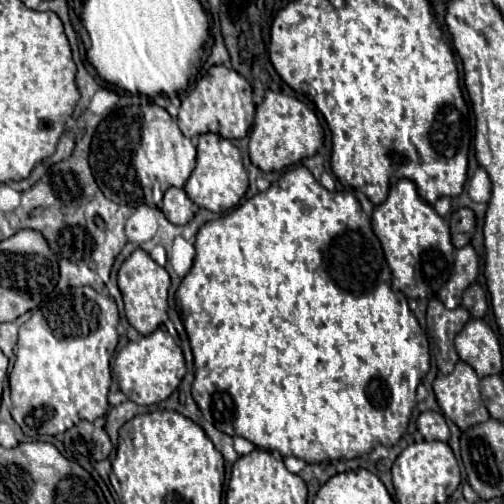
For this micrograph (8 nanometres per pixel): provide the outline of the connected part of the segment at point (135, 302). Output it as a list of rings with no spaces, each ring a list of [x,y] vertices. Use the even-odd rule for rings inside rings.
[[[137,248],[119,268],[119,288],[123,294],[123,302],[125,302],[125,316],[129,320],[129,324],[143,336],[147,336],[149,332],[157,330],[168,320],[168,292],[169,292],[169,274],[165,268],[161,268],[155,260],[151,260],[151,256]]]

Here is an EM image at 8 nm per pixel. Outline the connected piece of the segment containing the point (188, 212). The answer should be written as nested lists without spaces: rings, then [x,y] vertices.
[[[169,188],[163,196],[163,214],[171,224],[187,224],[195,215],[195,204],[187,198],[183,188]]]

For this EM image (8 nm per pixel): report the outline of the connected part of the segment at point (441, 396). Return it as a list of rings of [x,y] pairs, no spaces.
[[[459,362],[451,374],[439,376],[433,382],[433,392],[441,412],[461,430],[489,420],[479,392],[479,378],[469,364]]]

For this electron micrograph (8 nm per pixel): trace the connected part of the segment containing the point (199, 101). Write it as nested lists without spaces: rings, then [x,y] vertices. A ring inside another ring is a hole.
[[[213,66],[197,82],[193,92],[181,102],[177,124],[179,130],[187,138],[195,138],[205,132],[213,132],[213,134],[225,136],[227,140],[239,140],[249,134],[253,116],[255,116],[255,104],[253,104],[251,84],[241,74],[237,74],[225,66]]]

